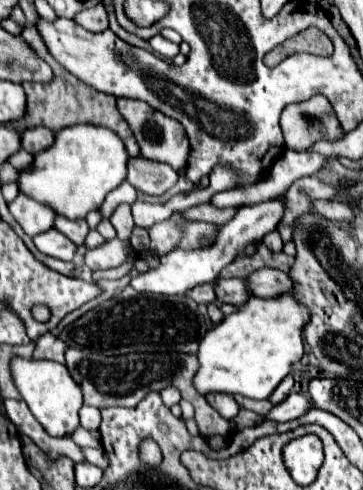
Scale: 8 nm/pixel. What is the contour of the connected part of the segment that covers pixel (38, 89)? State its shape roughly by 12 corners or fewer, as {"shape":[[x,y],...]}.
{"shape":[[36,27],[22,37],[54,71],[50,83],[24,83],[28,121],[52,131],[92,123],[118,133],[140,157],[116,97],[68,73]]}

